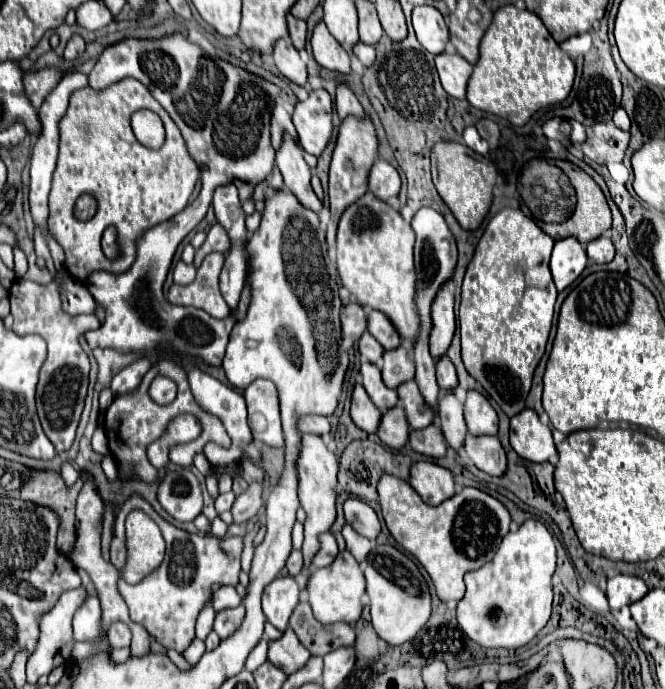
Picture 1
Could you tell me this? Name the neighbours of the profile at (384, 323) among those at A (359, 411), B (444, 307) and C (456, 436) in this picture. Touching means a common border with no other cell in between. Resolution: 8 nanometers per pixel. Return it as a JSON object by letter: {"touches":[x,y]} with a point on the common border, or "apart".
{"A":"apart","B":"apart","C":"apart"}

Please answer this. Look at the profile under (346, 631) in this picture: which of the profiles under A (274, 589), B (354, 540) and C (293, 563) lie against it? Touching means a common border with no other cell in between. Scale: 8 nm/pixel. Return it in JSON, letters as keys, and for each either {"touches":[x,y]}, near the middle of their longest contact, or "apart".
{"A":{"touches":[292,611]},"B":"apart","C":"apart"}

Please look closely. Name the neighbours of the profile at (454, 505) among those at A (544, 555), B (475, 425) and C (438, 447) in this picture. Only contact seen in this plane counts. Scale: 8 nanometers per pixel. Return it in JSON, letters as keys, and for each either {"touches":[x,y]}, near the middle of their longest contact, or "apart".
{"A":{"touches":[480,566]},"B":"apart","C":"apart"}

